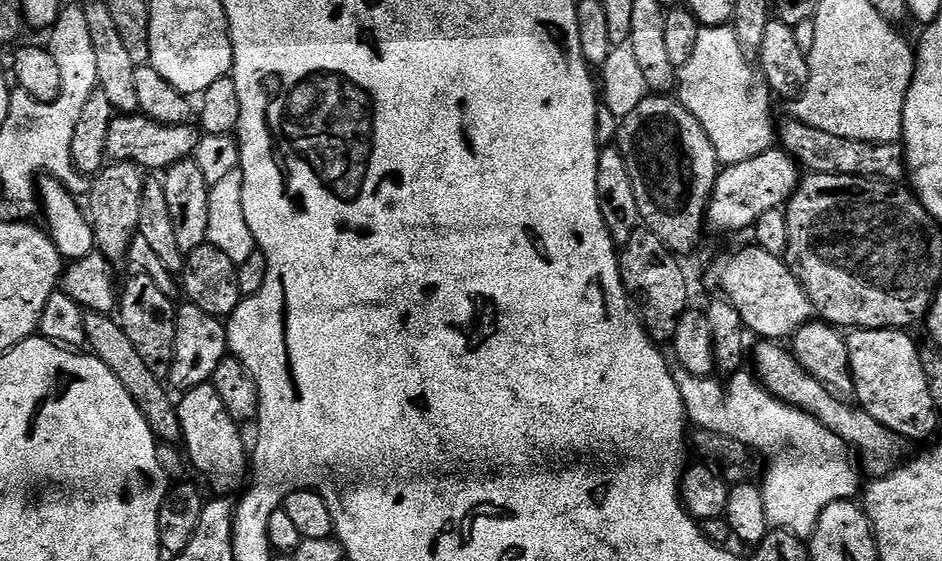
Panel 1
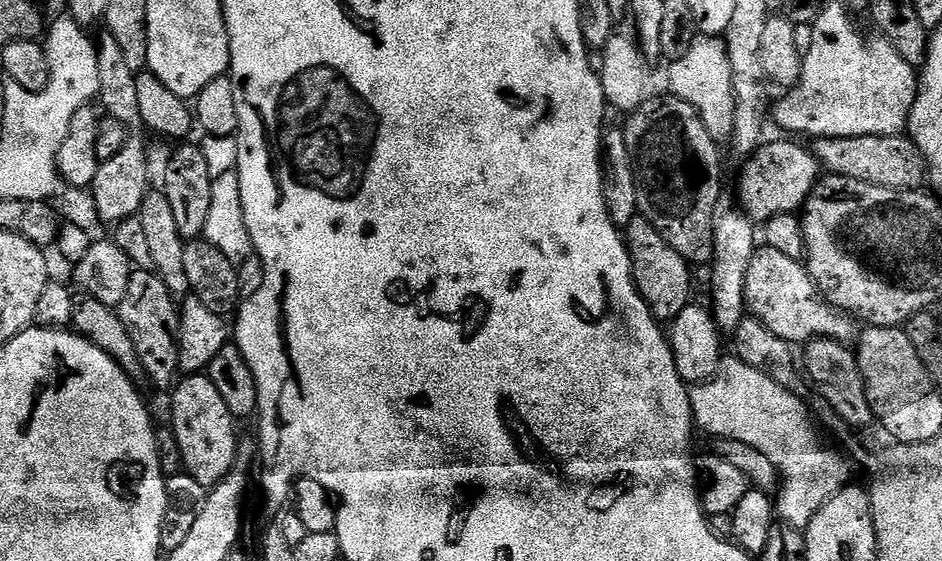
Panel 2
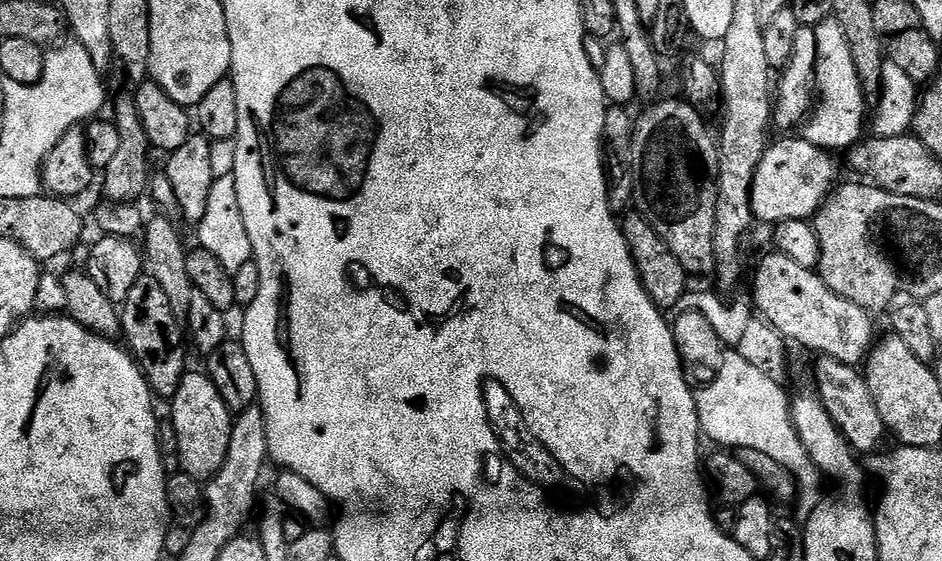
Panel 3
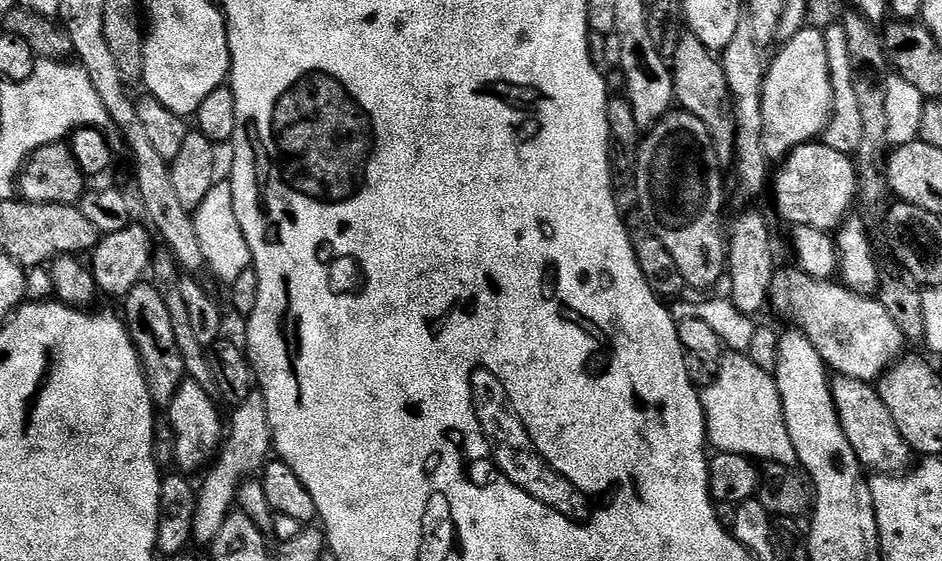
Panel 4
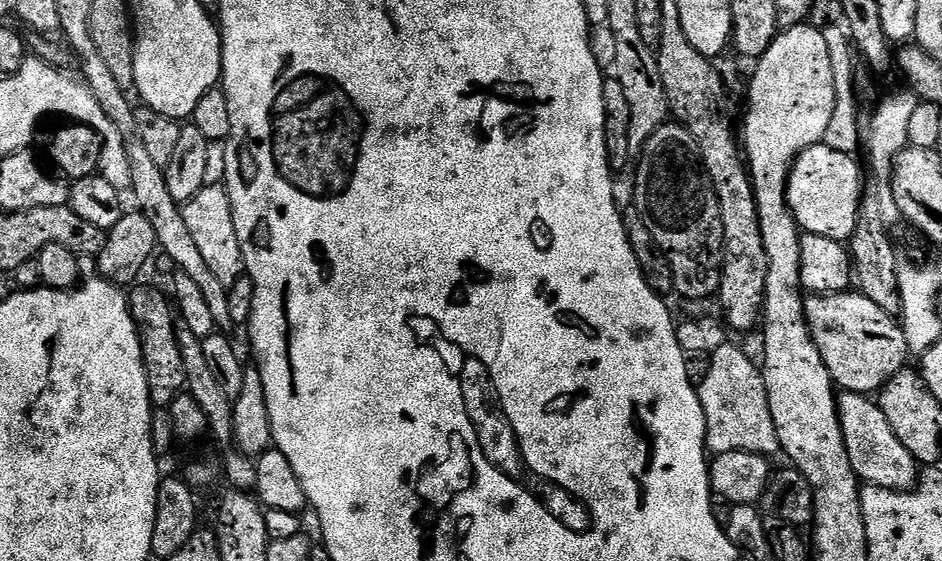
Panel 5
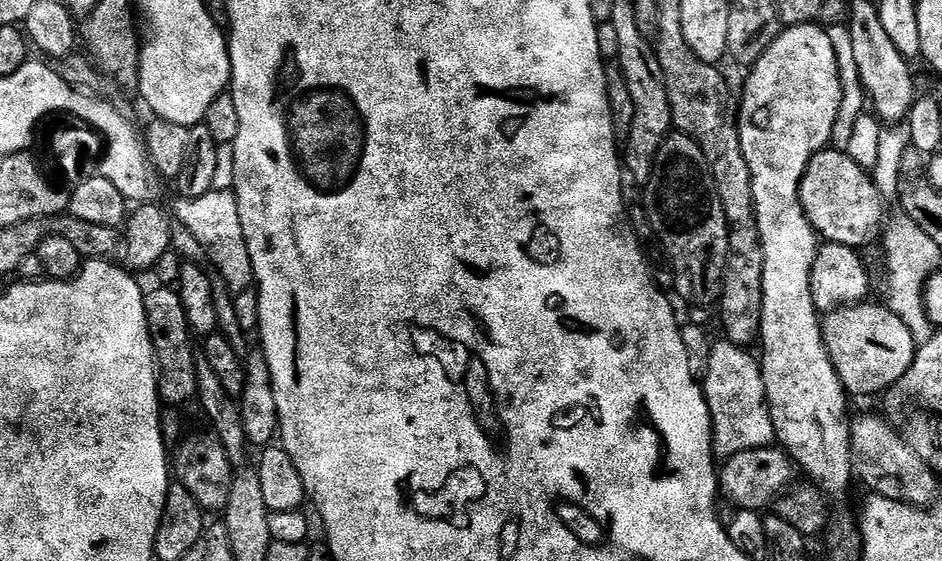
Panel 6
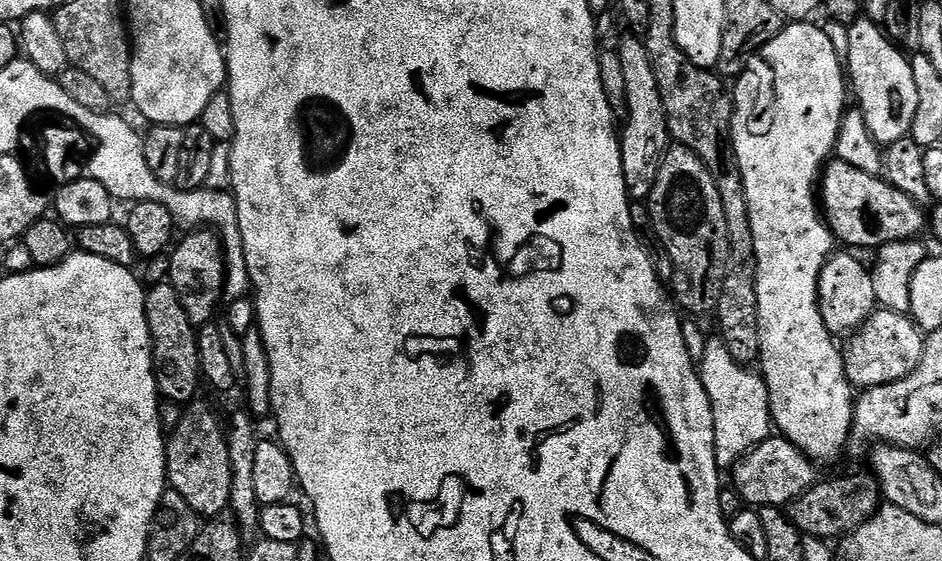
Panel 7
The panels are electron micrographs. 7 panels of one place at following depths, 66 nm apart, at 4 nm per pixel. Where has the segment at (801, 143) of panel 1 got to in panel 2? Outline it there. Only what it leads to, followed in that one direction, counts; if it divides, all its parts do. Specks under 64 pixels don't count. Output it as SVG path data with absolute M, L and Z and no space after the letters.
M897 134L895 136L855 136L854 138L826 138L815 137L811 141L810 151L820 163L825 173L841 176L842 178L858 178L858 182L874 182L874 186L886 186L894 190L906 190L914 192L925 187L926 165L924 156L916 148L915 142L907 135Z

